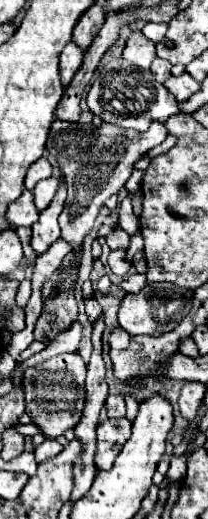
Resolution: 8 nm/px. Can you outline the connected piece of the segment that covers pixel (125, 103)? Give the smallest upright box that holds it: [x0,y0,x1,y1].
[87,58,179,132]

